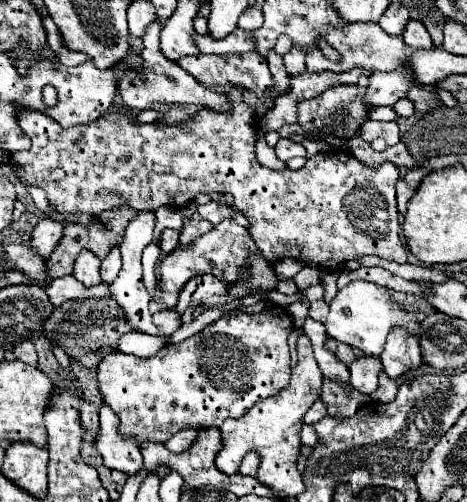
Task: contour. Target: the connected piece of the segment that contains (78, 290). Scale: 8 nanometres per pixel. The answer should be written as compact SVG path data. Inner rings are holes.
M73 275L51 279L45 285L45 291L49 295L49 301L59 307L63 301L69 299L91 299L91 297L109 297L109 285L99 283L97 287L85 287L81 285Z

